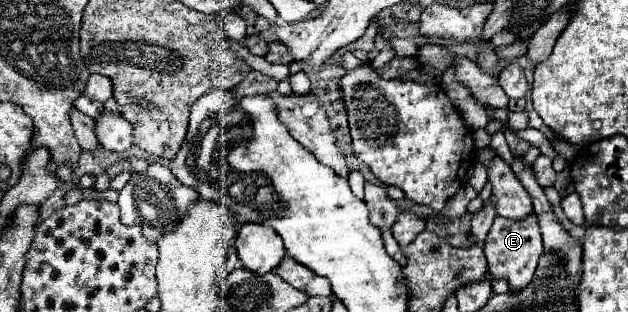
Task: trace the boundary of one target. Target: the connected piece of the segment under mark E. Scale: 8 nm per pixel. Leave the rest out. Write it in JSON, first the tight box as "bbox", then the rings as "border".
{"bbox":[485,213,543,291],"border":[[[535,213],[523,219],[505,219],[501,215],[495,217],[491,231],[487,233],[485,239],[485,257],[489,263],[491,279],[507,279],[511,291],[523,289],[533,279],[541,253],[543,253],[543,239]]]}

